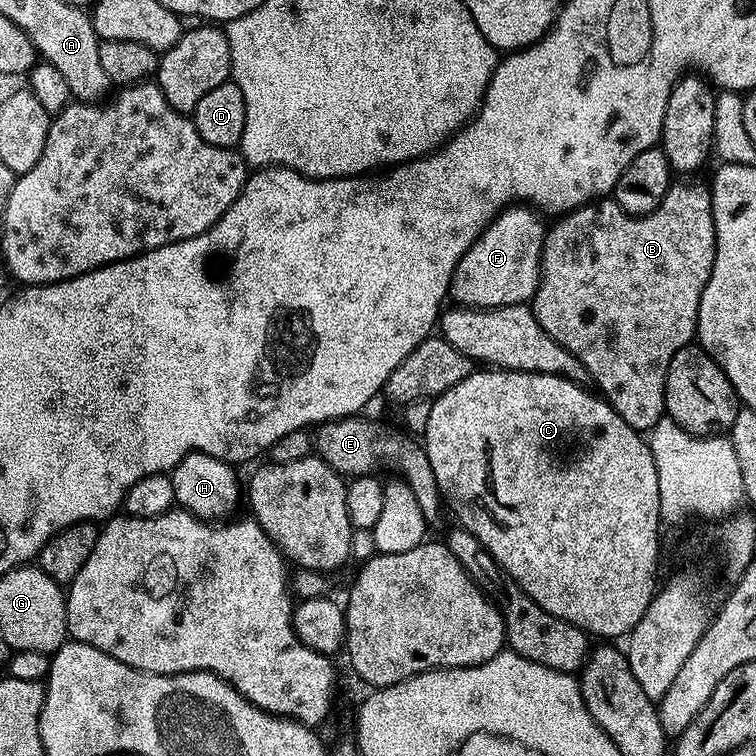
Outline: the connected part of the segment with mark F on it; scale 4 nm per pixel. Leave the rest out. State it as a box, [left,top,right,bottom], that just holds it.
[451,206,546,308]

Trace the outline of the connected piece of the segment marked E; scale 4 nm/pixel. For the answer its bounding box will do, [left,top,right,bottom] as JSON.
[314,414,442,524]

